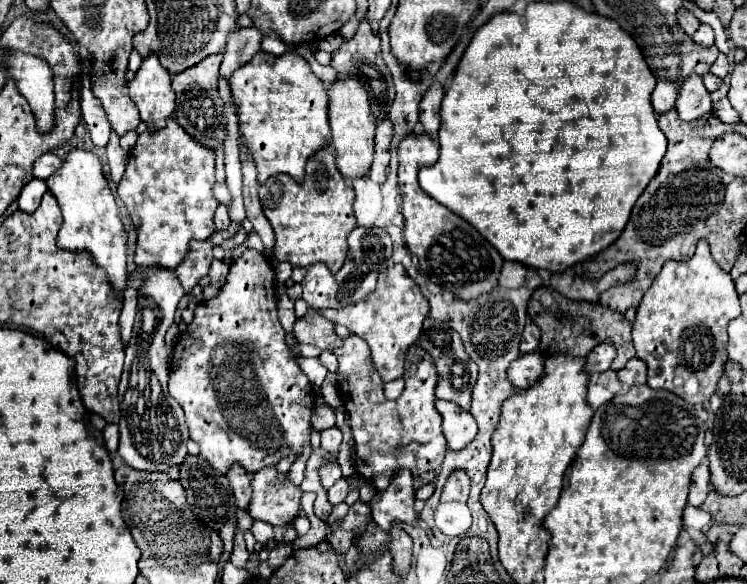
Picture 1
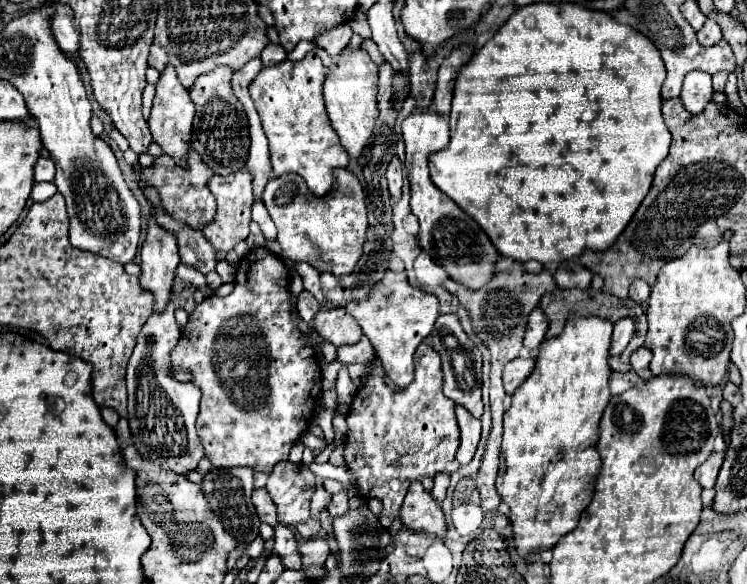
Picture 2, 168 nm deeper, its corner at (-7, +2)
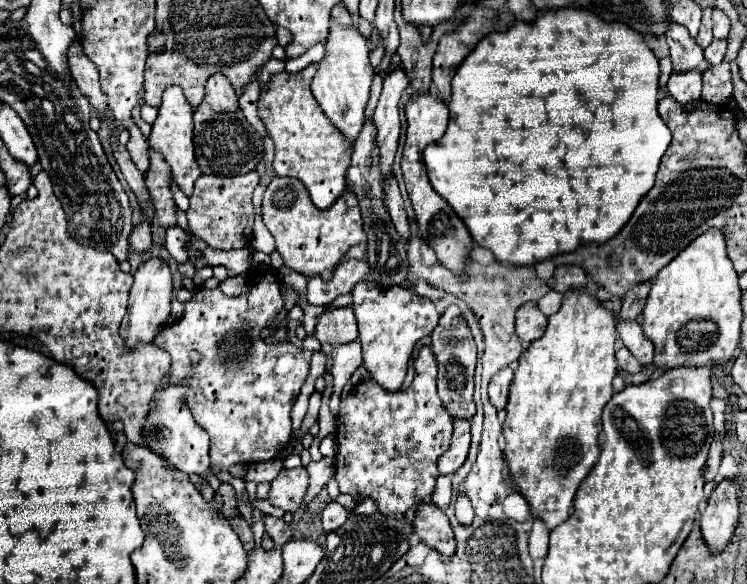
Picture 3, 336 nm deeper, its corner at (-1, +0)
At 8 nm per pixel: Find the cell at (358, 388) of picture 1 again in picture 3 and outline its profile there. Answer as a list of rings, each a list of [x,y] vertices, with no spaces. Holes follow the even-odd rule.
[[[429,346],[419,350],[413,368],[415,378],[405,392],[385,392],[377,382],[357,384],[341,402],[341,412],[337,418],[335,478],[339,482],[339,490],[353,496],[357,504],[365,498],[373,498],[385,518],[401,518],[411,506],[431,500],[431,492],[439,476],[437,460],[441,452],[449,448],[453,436],[453,418],[445,412],[437,396],[437,362]]]

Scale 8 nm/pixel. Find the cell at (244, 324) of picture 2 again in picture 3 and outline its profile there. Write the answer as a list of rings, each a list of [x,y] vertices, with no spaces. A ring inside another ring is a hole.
[[[253,272],[251,286],[247,294],[241,296],[225,296],[221,290],[195,290],[193,298],[185,302],[183,316],[165,328],[161,336],[153,342],[171,354],[173,376],[165,380],[161,386],[167,384],[185,384],[189,386],[189,396],[185,402],[195,418],[195,422],[209,434],[211,438],[211,468],[213,470],[229,470],[235,464],[253,464],[265,462],[275,458],[291,440],[291,408],[299,396],[299,390],[309,374],[311,352],[291,344],[289,340],[283,342],[265,342],[261,336],[263,330],[277,322],[283,310],[283,294],[281,294],[281,280],[275,272]],[[191,352],[201,354],[201,362],[195,370],[191,370]]]

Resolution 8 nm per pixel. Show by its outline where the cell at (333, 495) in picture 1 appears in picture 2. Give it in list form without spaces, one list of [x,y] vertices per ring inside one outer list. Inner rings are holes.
[[[339,492],[339,494],[335,494],[335,496],[331,498],[331,502],[329,502],[327,510],[329,510],[329,514],[331,514],[333,518],[337,518],[337,516],[343,516],[343,514],[349,510],[347,494],[345,494],[345,492]]]

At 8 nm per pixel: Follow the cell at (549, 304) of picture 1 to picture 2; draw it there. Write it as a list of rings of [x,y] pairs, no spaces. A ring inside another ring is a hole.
[[[557,288],[557,290],[553,290],[551,294],[545,294],[543,298],[541,298],[541,304],[539,304],[539,308],[547,314],[547,318],[549,318],[549,330],[547,330],[547,338],[551,338],[551,336],[555,336],[555,334],[559,334],[561,330],[563,330],[563,326],[565,326],[565,320],[567,320],[567,316],[571,316],[571,314],[599,314],[599,316],[603,316],[603,318],[607,318],[607,320],[611,320],[611,322],[615,322],[615,320],[619,320],[619,318],[623,318],[623,316],[629,316],[629,318],[633,318],[635,320],[635,334],[633,334],[633,338],[631,338],[631,342],[629,342],[629,346],[627,346],[627,350],[621,354],[621,356],[611,357],[609,361],[609,365],[612,370],[615,372],[629,372],[631,370],[631,364],[629,364],[629,356],[645,342],[645,332],[647,332],[647,318],[645,318],[645,312],[641,310],[641,306],[637,304],[637,302],[633,302],[631,298],[619,298],[619,300],[615,300],[615,296],[607,296],[603,290],[593,290],[593,288],[587,288],[587,290],[581,290],[581,288],[573,288],[573,290],[561,290],[561,288]]]

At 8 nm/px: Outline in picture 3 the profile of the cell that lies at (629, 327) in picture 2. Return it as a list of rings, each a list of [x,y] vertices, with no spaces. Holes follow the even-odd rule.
[[[645,282],[641,286],[635,286],[621,302],[621,310],[619,310],[619,320],[635,320],[637,314],[641,314],[647,294],[649,294],[651,282]]]

